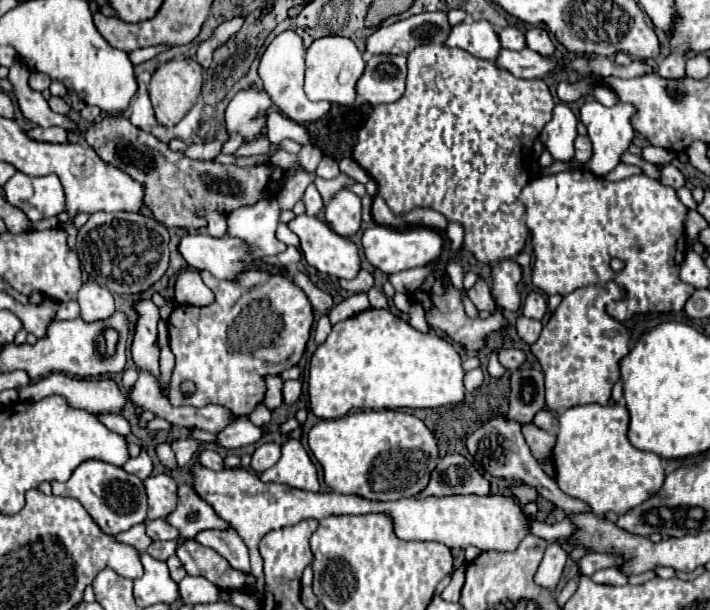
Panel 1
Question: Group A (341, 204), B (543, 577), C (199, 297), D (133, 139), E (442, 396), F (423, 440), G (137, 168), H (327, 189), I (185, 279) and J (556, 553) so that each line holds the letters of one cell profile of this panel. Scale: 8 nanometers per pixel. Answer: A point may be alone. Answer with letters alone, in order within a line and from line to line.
A
B J
C I
D G
E
F
H

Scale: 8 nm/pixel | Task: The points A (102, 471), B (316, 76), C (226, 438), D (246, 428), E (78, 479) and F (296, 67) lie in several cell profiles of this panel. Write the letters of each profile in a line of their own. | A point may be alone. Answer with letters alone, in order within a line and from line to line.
A E
B
C D
F

